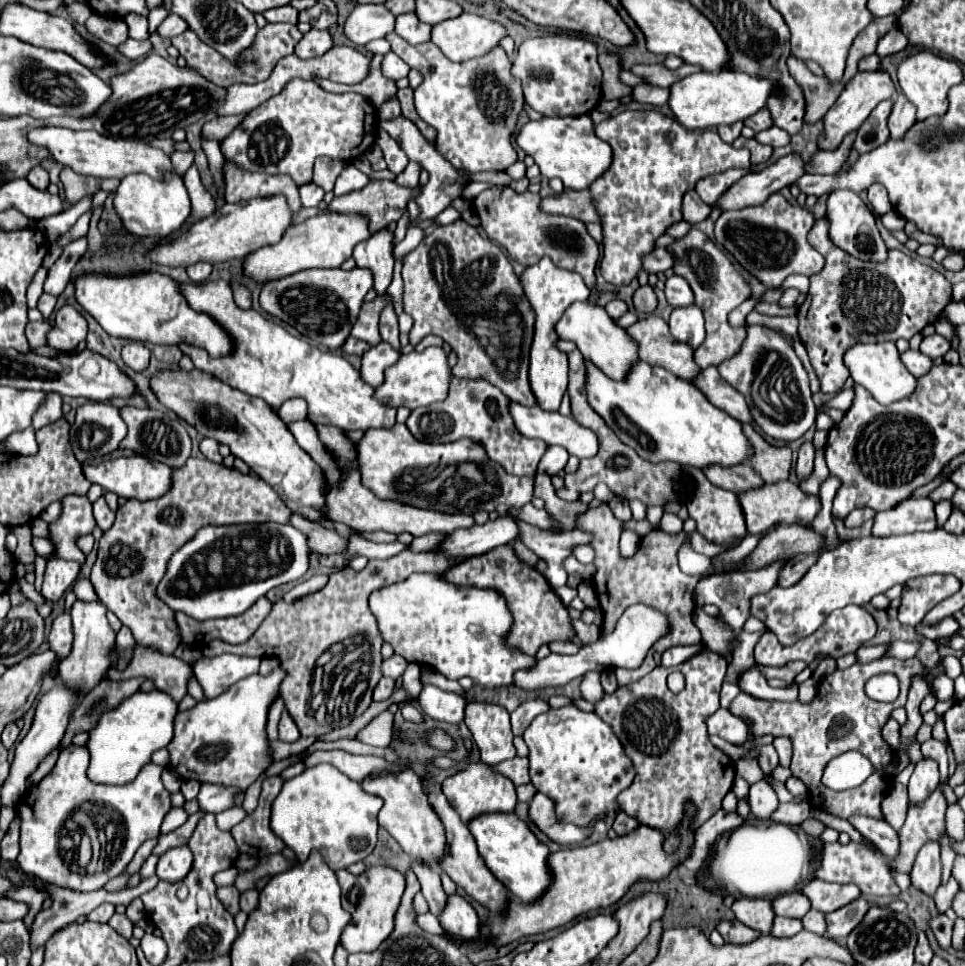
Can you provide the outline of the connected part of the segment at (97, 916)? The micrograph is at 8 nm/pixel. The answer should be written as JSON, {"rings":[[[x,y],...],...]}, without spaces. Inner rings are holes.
{"rings":[[[106,903],[106,905],[100,905],[98,909],[94,909],[86,919],[94,921],[94,923],[108,923],[108,919],[110,919],[112,913],[114,913],[114,905]]]}

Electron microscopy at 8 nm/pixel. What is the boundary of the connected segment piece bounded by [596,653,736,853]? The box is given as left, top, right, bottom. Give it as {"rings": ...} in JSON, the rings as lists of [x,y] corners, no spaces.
{"rings":[[[702,653],[702,657],[694,657],[694,661],[686,661],[686,665],[678,665],[678,671],[686,677],[686,687],[680,693],[672,693],[666,687],[666,677],[674,669],[656,667],[652,673],[642,677],[642,681],[636,681],[628,687],[618,687],[612,695],[604,695],[596,703],[596,715],[602,717],[616,733],[616,737],[622,741],[628,757],[634,761],[636,767],[636,779],[630,785],[630,789],[624,789],[618,795],[618,805],[624,813],[630,817],[636,817],[642,825],[658,829],[664,833],[664,851],[674,853],[678,851],[678,831],[682,825],[682,817],[686,817],[686,805],[692,803],[696,807],[694,825],[690,825],[692,831],[696,831],[704,821],[708,821],[720,807],[725,795],[732,789],[736,777],[734,761],[720,749],[716,749],[708,741],[706,733],[706,717],[710,717],[718,707],[718,693],[720,685],[724,681],[726,661],[722,657],[714,657],[714,653]]]}

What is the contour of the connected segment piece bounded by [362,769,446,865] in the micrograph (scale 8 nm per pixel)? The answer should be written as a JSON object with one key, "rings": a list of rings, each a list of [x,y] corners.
{"rings":[[[380,769],[380,771],[372,771],[368,777],[362,779],[362,789],[366,793],[374,793],[374,795],[382,797],[384,807],[380,809],[378,823],[400,843],[400,847],[408,855],[422,859],[428,865],[434,865],[434,861],[442,859],[442,853],[446,851],[444,829],[442,829],[438,815],[430,807],[426,793],[422,791],[420,775],[416,775],[410,769],[404,769],[404,771]]]}

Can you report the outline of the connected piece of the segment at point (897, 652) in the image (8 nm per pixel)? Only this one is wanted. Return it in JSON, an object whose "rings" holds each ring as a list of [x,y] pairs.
{"rings":[[[894,641],[890,645],[890,651],[886,655],[910,659],[910,657],[914,657],[918,653],[918,649],[920,649],[920,643],[918,641],[910,641],[910,643],[906,643],[906,641]]]}

